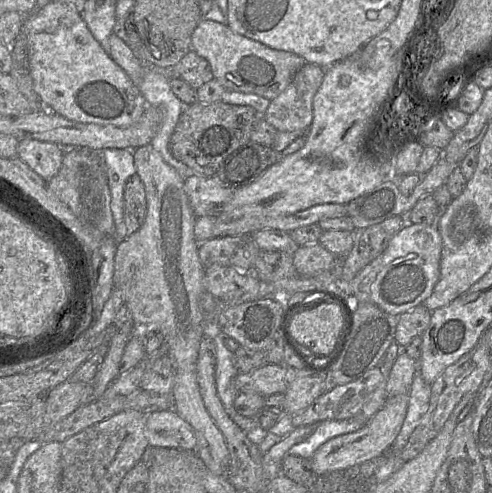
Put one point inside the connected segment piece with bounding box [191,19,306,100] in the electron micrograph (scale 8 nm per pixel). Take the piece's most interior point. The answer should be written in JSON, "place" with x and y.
{"place":[241,64]}

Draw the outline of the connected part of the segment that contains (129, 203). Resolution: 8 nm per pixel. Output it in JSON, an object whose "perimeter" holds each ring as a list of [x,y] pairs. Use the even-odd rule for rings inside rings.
{"perimeter":[[[137,173],[126,182],[123,200],[124,222],[128,237],[141,227],[147,211],[145,186]]]}

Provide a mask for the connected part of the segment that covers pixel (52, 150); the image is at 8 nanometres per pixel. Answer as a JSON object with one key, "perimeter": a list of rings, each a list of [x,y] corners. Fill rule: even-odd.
{"perimeter":[[[19,139],[18,157],[44,180],[51,180],[60,170],[64,148],[52,142]]]}

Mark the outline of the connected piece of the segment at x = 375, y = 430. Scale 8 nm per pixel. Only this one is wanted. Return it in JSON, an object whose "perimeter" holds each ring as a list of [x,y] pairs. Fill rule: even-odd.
{"perimeter":[[[409,393],[388,398],[385,405],[358,431],[337,436],[321,445],[310,458],[319,476],[340,472],[384,454],[395,441],[406,417]]]}

